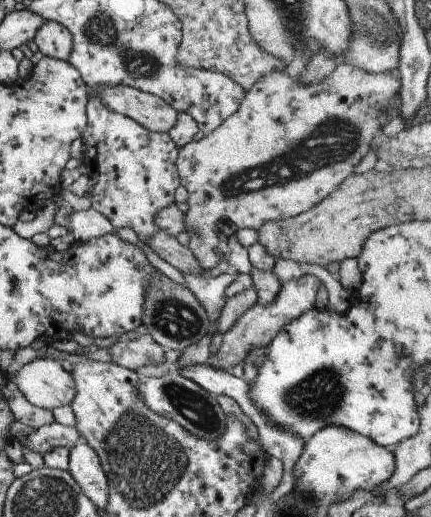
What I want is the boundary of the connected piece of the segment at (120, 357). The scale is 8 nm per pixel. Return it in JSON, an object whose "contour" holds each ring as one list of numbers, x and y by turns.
{"contour":[[147,334,121,337,108,349,114,364,131,371,141,366,159,366,167,359,167,350]]}

